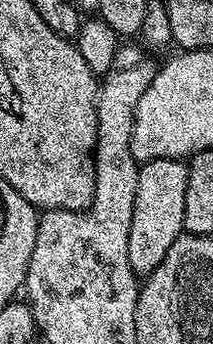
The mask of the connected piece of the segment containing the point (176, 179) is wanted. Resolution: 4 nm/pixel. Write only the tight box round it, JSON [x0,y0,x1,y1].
[128,157,188,275]

